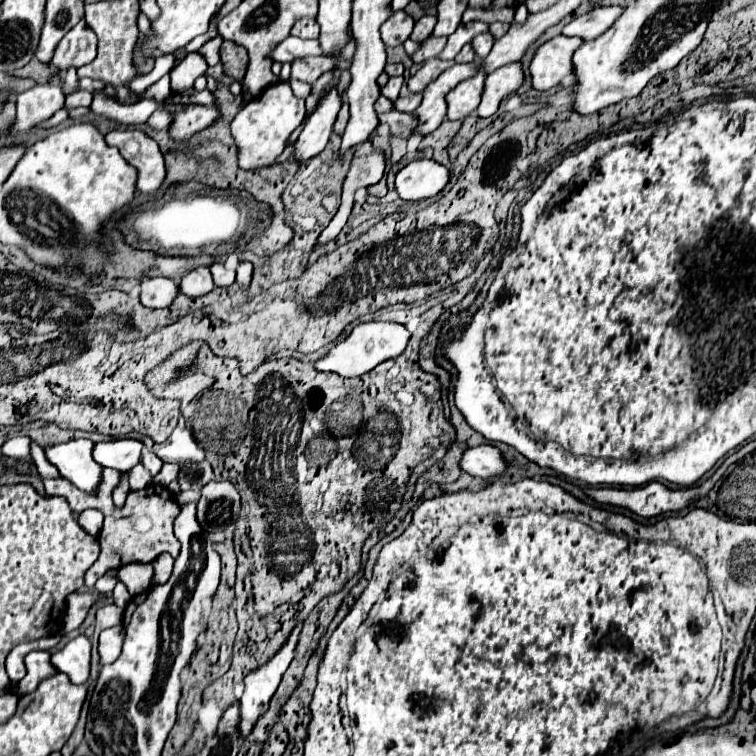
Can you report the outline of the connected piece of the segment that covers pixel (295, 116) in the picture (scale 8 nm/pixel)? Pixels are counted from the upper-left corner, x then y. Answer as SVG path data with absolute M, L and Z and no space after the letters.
M276 82L258 98L252 98L232 120L232 136L236 138L236 146L240 152L240 168L248 170L274 164L276 158L284 152L290 134L302 124L304 116L304 100L294 96L288 82Z

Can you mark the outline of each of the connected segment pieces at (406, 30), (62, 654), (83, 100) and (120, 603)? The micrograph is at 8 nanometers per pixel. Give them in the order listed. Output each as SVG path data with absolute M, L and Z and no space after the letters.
M398 10L382 24L380 28L382 40L386 46L400 46L412 34L412 28L414 28L412 16L406 14L404 10Z
M80 634L52 654L52 664L58 672L68 674L74 684L84 684L90 676L90 648L90 638Z
M78 91L68 95L65 98L65 107L59 111L59 115L67 115L69 110L76 107L87 107L90 108L90 105L93 100L93 94L87 91Z
M118 580L113 590L114 604L116 604L118 607L125 608L131 599L132 597L128 593L126 586L120 580Z

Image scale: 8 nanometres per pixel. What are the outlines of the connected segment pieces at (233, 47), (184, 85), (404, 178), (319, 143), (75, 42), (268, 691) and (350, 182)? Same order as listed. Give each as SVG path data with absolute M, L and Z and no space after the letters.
M224 42L220 56L222 56L224 70L240 80L244 76L244 72L246 72L246 66L248 66L246 50L242 46L234 44L234 42Z
M190 52L186 54L186 58L170 70L170 78L172 78L172 90L174 92L182 92L194 86L194 80L198 76L204 76L208 70L206 58L200 52Z
M414 160L396 174L396 190L402 200L434 198L450 182L450 170L436 160Z
M340 76L336 80L336 84L332 86L332 90L318 102L308 124L300 132L298 142L296 142L296 152L294 152L296 160L306 162L308 158L316 156L328 144L338 110L342 108L342 94L338 90L338 84L340 84Z
M80 20L60 42L50 64L66 70L68 66L82 66L96 58L96 34L86 20Z
M298 624L292 630L288 642L266 666L260 666L258 670L250 672L244 678L244 694L240 698L240 724L238 724L238 734L242 740L252 732L256 720L268 710L268 702L276 692L280 678L292 662L300 630L302 630L302 624Z
M366 142L364 146L360 146L354 154L352 166L348 170L348 176L344 180L344 190L342 190L342 204L330 224L330 228L324 228L318 236L318 246L328 244L330 240L334 240L342 226L346 224L346 218L350 216L352 204L354 204L354 192L360 186L370 186L376 184L382 178L384 172L384 154L380 150L372 150L372 144Z

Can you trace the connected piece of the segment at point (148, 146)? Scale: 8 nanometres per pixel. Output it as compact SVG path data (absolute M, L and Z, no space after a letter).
M112 130L106 134L106 142L116 146L120 154L138 168L138 192L156 194L166 178L166 164L158 142L146 136L142 130Z

